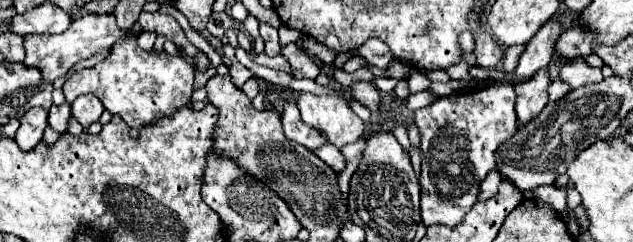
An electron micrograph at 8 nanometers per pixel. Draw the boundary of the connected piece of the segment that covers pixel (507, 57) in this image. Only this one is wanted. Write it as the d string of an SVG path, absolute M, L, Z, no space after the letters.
M524 44L522 46L510 46L504 54L504 72L514 72L520 60L520 54L524 52Z

